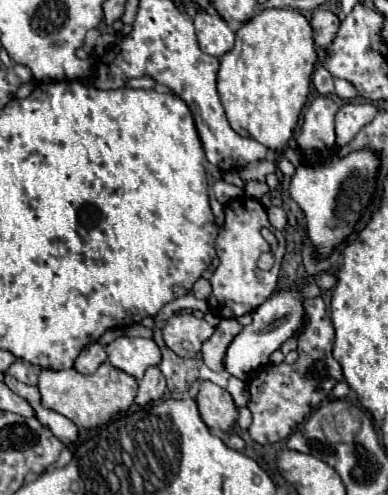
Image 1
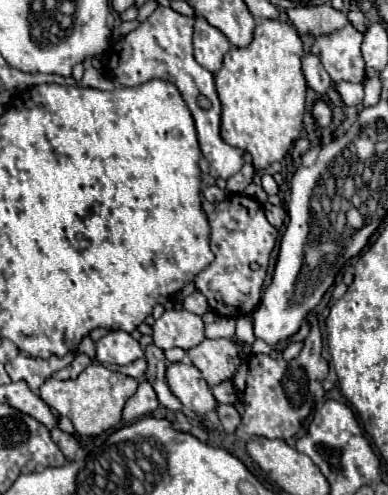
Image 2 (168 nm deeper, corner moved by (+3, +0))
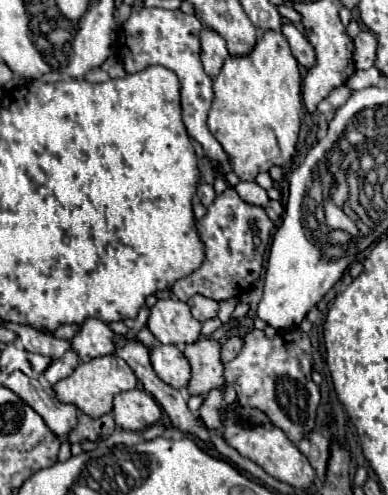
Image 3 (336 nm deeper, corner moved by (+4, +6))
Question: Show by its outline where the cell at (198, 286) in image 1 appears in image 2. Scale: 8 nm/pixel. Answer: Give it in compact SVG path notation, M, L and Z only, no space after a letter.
M194 290L190 296L186 296L184 302L182 302L182 306L184 306L184 310L194 312L194 314L198 314L198 316L202 316L204 312L210 310L210 308L208 308L208 302L206 302L206 296L204 296L200 290Z

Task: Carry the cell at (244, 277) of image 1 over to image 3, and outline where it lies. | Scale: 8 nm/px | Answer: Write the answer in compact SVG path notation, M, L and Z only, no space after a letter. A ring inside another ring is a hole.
M229 186L223 194L219 194L213 200L213 204L207 208L207 214L197 222L197 232L205 248L205 258L195 272L177 280L177 284L171 286L173 296L183 302L187 302L195 294L201 294L217 302L243 296L247 290L253 288L253 284L259 280L263 272L263 254L265 248L271 244L273 228L275 224L269 220L263 208L243 202L241 196ZM251 220L255 220L255 226L261 236L259 246L253 244L255 228L249 226Z

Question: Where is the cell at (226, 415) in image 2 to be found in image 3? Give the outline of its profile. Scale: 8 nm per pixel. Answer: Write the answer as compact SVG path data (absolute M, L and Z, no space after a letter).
M213 388L199 408L199 418L203 420L209 432L221 432L221 398L223 394L217 388Z

